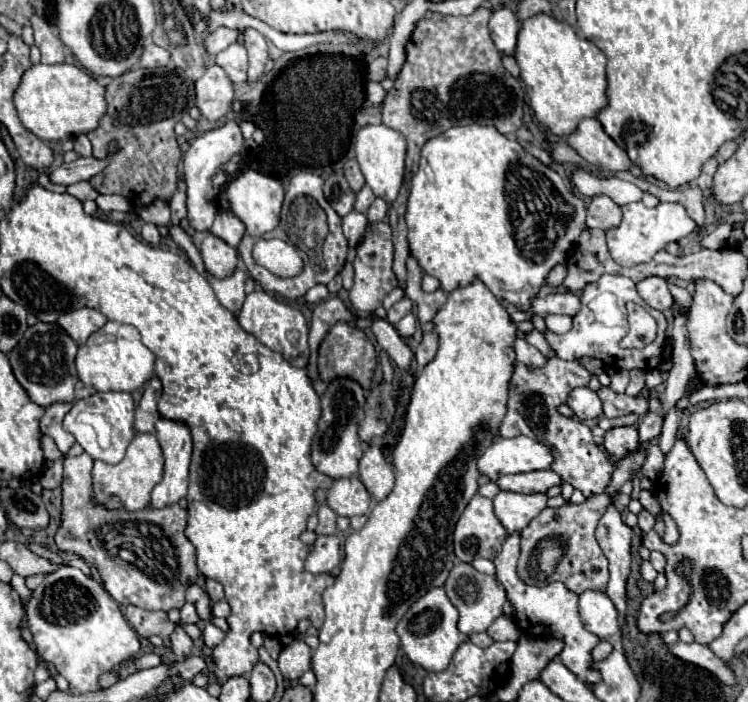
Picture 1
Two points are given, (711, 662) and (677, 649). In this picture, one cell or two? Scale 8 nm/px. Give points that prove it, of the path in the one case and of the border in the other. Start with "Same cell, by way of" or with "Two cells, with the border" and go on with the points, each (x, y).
Same cell, by way of (696, 657)

